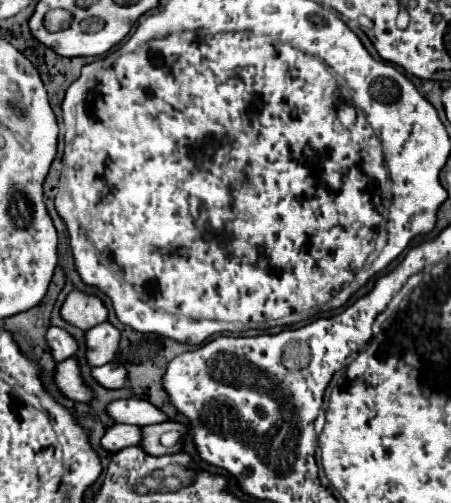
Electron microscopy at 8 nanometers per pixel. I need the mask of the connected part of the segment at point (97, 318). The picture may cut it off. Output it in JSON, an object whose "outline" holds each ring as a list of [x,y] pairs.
{"outline":[[[72,290],[64,300],[60,314],[70,324],[82,330],[90,330],[108,318],[108,308],[98,296],[86,294],[82,290]]]}

